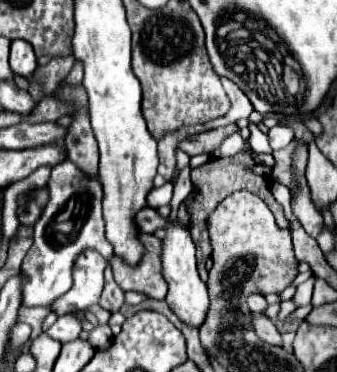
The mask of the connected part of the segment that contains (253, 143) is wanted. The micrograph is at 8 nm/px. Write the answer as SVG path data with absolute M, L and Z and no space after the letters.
M249 123L248 128L250 130L249 143L251 148L257 153L272 154L268 142L267 134L260 131L260 129L254 123Z

